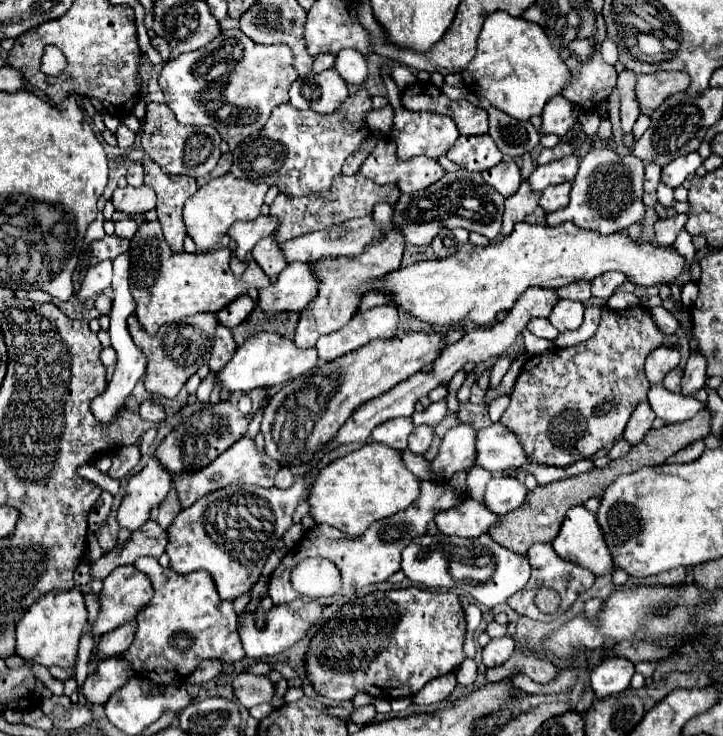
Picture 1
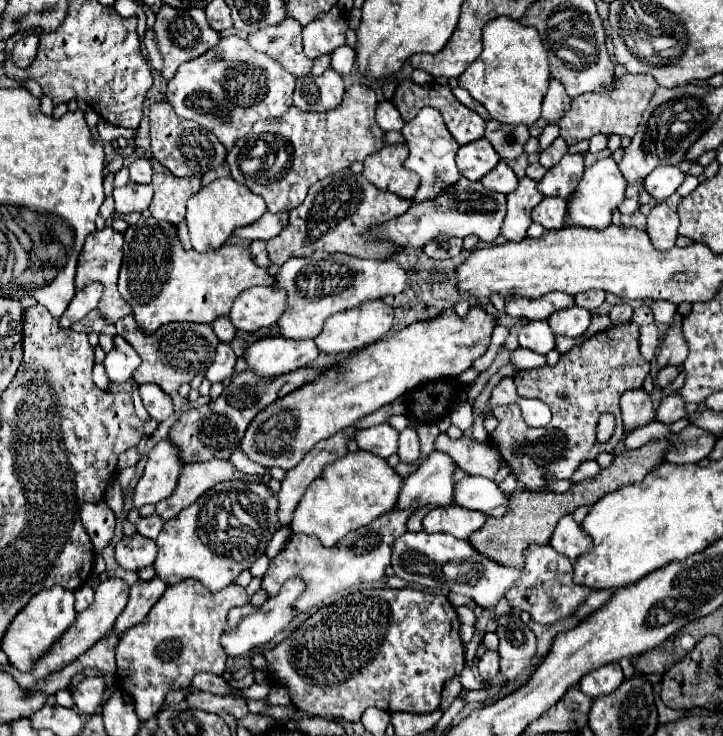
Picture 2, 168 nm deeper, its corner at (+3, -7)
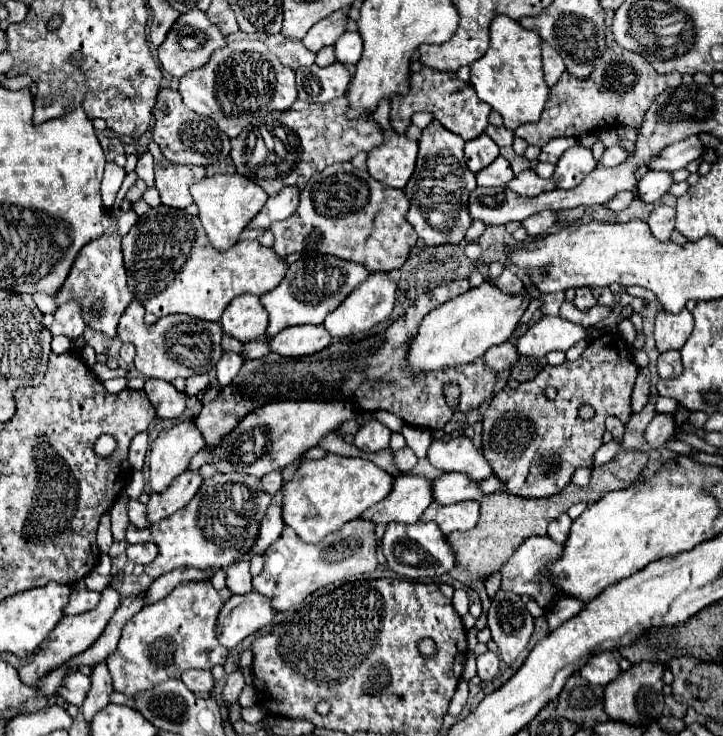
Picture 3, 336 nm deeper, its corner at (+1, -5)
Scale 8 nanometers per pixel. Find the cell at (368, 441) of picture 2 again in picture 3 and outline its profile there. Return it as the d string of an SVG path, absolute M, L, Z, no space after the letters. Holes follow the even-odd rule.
M368 421L364 423L358 433L354 435L354 445L364 451L364 453L374 453L374 451L382 451L388 447L390 443L390 435L392 431L388 427L384 427L380 421Z

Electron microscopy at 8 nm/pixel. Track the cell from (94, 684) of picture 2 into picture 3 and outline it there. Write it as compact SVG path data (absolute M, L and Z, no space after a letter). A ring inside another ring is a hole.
M70 671L66 673L62 685L58 687L58 697L64 699L66 703L80 707L88 689L90 689L90 677L82 675L80 671Z

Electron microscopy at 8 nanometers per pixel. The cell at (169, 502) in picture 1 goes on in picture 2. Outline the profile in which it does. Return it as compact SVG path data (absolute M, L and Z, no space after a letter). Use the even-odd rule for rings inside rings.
M156 513L154 515L150 515L150 517L140 517L140 521L138 521L138 525L136 525L136 529L138 529L138 533L142 535L146 535L146 537L150 537L150 539L156 539L158 537L158 531L164 527L164 521L162 521L162 517L158 517Z

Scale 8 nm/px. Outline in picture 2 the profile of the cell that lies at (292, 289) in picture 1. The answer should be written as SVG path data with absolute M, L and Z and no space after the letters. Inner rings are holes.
M250 287L232 305L230 319L240 331L256 331L276 325L288 309L288 293L282 287Z

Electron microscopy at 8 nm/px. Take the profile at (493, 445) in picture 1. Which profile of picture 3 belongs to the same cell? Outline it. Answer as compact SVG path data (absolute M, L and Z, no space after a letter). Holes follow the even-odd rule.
M458 437L448 443L432 441L428 449L428 461L440 471L458 471L472 481L482 481L492 475L482 451L476 449L468 437Z

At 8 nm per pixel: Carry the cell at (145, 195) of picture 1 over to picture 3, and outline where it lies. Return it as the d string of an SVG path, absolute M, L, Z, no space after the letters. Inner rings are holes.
M138 179L130 189L128 189L128 193L126 193L126 199L130 201L130 203L134 203L134 201L138 201L138 199L142 199L142 195L144 195L144 191L146 191L146 183L142 181L142 179Z

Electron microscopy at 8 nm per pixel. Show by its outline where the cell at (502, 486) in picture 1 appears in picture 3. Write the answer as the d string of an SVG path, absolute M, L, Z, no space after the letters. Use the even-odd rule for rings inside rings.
M442 473L432 481L432 499L440 505L452 505L458 501L476 499L480 501L484 495L476 481L462 477L462 473Z

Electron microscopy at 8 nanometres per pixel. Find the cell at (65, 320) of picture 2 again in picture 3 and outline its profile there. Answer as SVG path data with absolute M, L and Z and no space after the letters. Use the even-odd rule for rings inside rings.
M64 303L54 311L54 323L50 327L52 335L66 335L70 341L76 341L86 325L82 325L82 317L78 313L78 305Z

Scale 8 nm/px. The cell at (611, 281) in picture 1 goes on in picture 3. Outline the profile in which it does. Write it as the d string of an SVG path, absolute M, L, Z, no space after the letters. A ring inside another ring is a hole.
M576 289L576 299L574 299L574 305L580 309L580 311L588 311L596 305L596 299L592 295L590 289Z

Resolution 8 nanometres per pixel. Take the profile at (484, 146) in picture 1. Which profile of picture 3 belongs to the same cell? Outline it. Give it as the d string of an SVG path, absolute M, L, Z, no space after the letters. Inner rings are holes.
M482 133L480 137L466 143L464 155L466 155L468 169L472 173L478 173L498 157L498 145L486 133Z

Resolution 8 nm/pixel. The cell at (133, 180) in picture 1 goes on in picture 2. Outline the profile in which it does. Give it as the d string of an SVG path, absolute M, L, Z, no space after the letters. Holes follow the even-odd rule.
M140 157L130 165L130 181L132 183L150 183L152 179L152 167L150 161Z

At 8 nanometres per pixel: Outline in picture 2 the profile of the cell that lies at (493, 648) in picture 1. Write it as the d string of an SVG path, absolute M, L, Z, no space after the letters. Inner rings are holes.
M486 651L478 659L478 671L480 671L480 677L484 681L494 679L498 675L498 671L500 671L500 655L498 655L498 651Z

